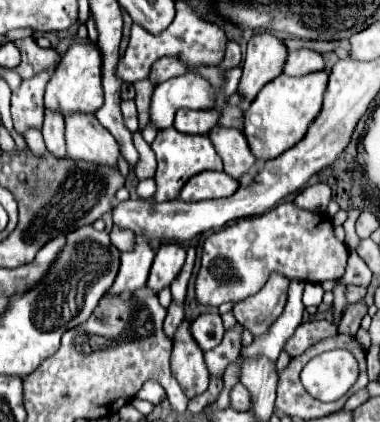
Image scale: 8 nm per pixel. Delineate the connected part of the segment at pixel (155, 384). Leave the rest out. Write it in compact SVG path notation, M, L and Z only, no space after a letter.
M149 379L149 381L141 387L141 391L137 393L137 397L139 397L139 399L147 399L147 401L151 401L153 405L159 405L159 403L165 399L165 389L159 385L159 381Z

